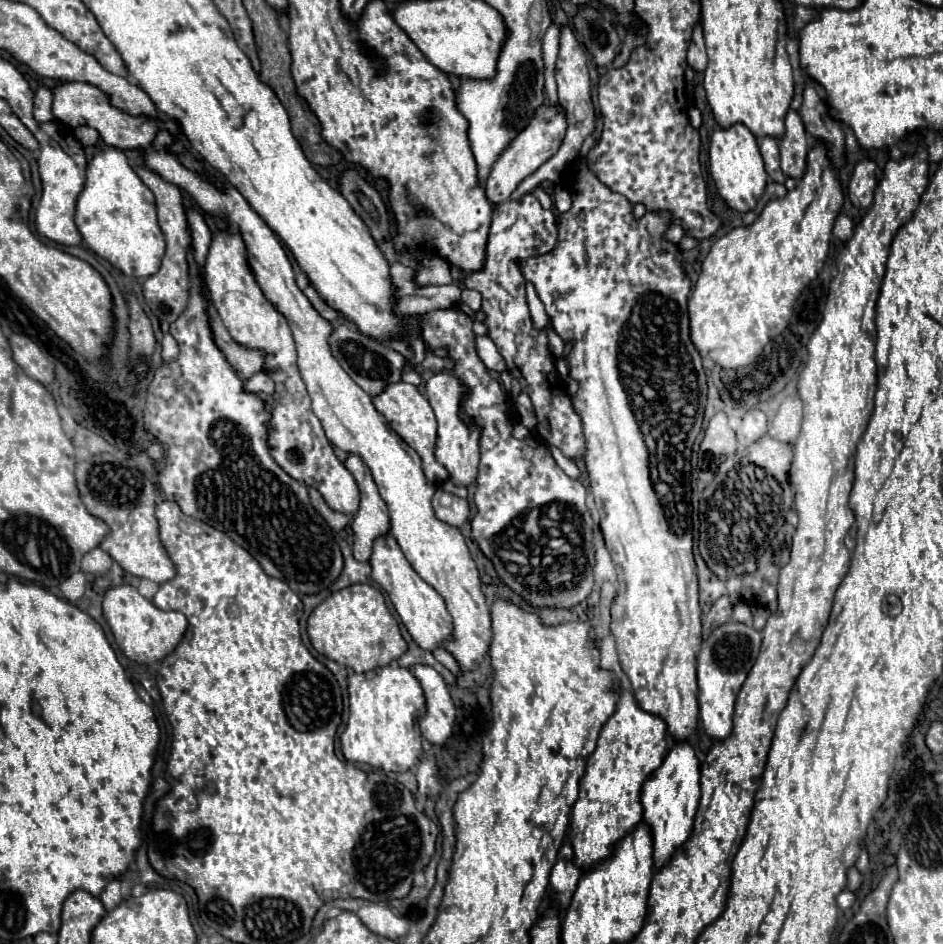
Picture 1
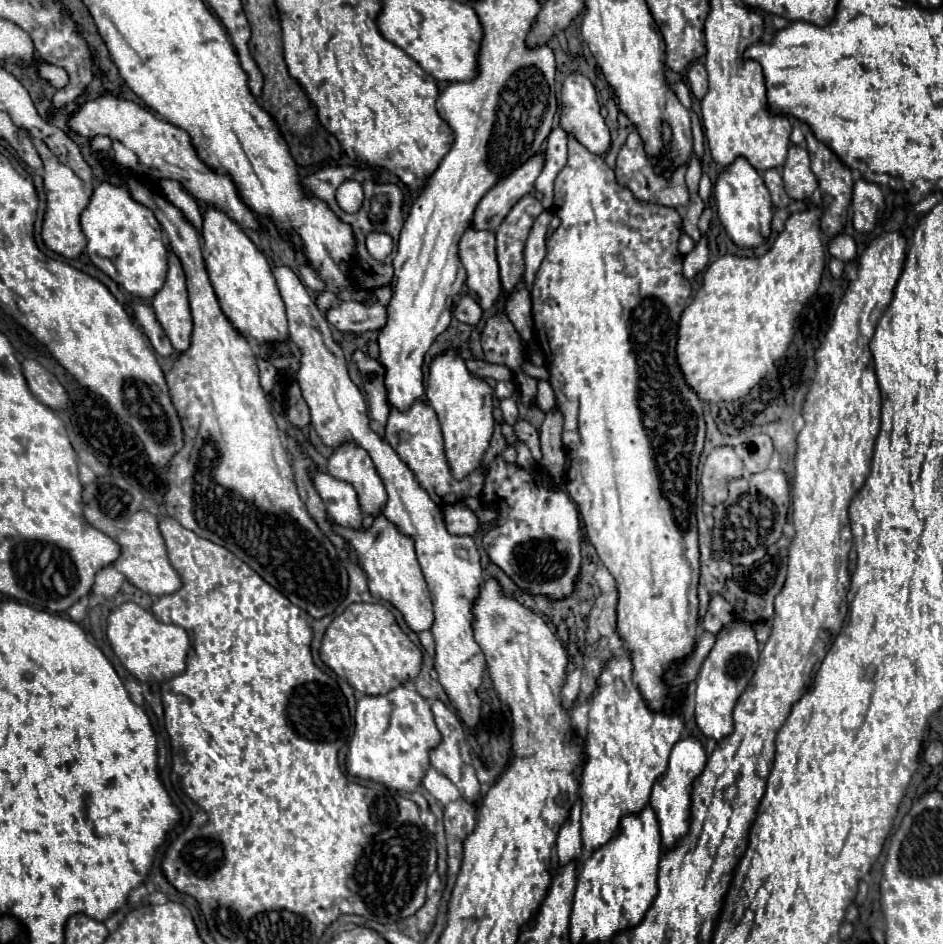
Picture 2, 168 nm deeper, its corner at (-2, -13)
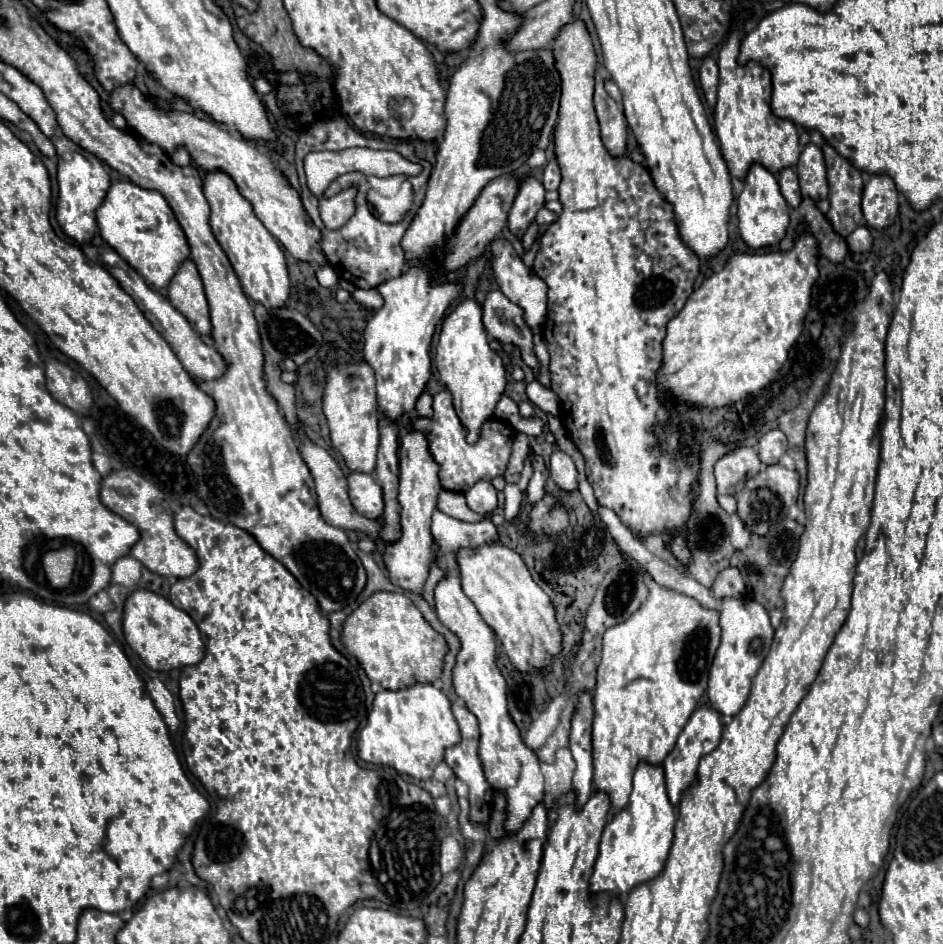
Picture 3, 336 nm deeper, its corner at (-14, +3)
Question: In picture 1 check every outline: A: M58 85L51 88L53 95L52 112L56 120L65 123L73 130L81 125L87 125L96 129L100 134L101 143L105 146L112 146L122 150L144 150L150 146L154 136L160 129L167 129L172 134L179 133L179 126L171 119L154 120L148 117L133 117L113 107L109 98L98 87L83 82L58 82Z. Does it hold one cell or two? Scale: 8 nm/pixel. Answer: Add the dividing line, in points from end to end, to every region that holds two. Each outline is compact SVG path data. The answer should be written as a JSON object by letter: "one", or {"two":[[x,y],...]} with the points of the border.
{"A":"one"}

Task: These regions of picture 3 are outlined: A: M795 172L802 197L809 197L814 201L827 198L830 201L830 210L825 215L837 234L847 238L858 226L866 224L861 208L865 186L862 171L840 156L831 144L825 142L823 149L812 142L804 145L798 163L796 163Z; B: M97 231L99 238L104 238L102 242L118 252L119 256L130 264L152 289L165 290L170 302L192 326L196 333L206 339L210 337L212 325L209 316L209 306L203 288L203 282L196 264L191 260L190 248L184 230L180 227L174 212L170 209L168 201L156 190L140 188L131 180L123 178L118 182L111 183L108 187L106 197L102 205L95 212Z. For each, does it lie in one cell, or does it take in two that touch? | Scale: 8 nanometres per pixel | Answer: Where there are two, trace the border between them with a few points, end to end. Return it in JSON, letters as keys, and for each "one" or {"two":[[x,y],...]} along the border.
{"A":{"two":[[823,149],[822,155],[828,186],[827,197]]},"B":{"two":[[189,257],[179,266],[165,290]]}}

